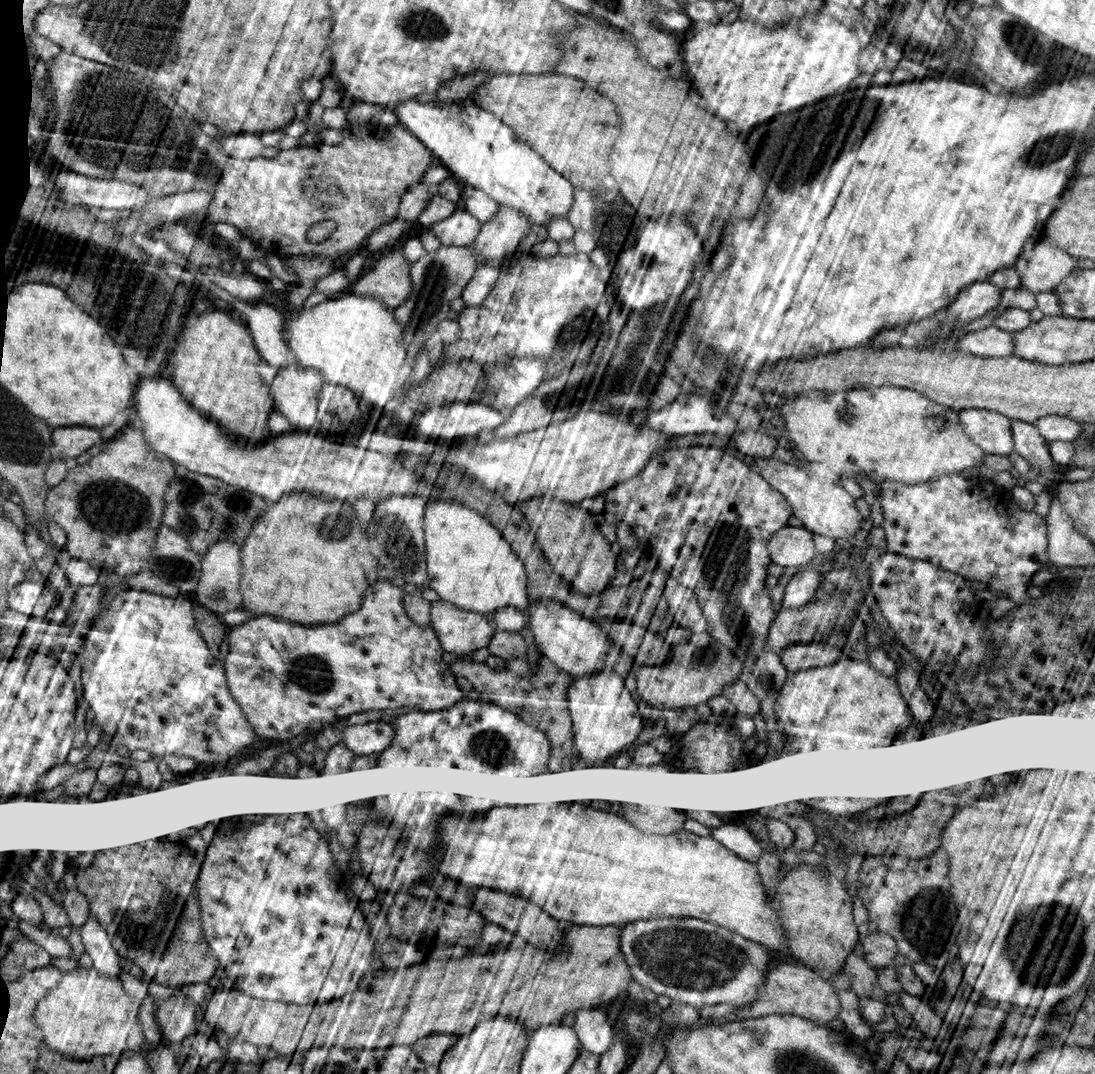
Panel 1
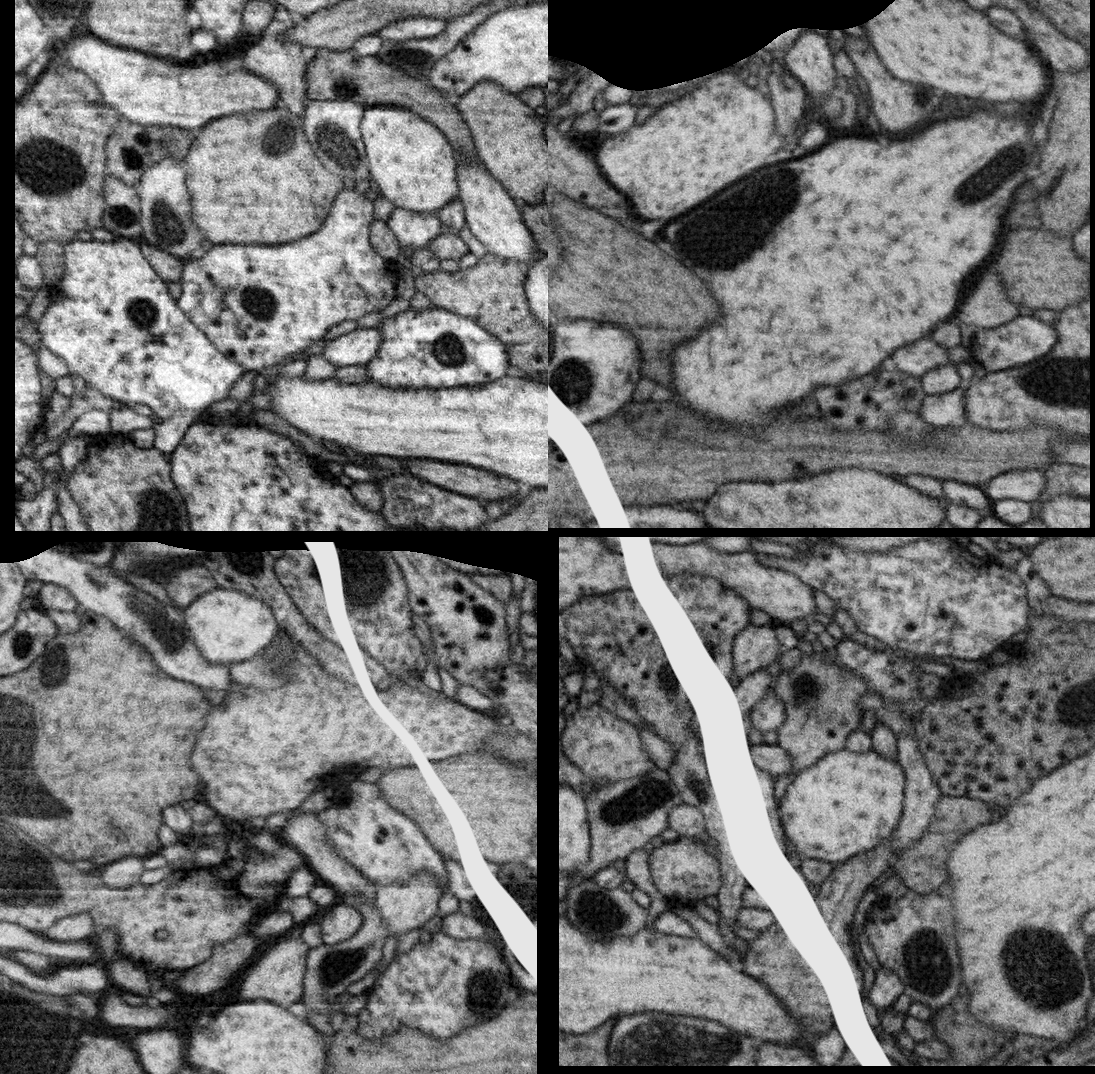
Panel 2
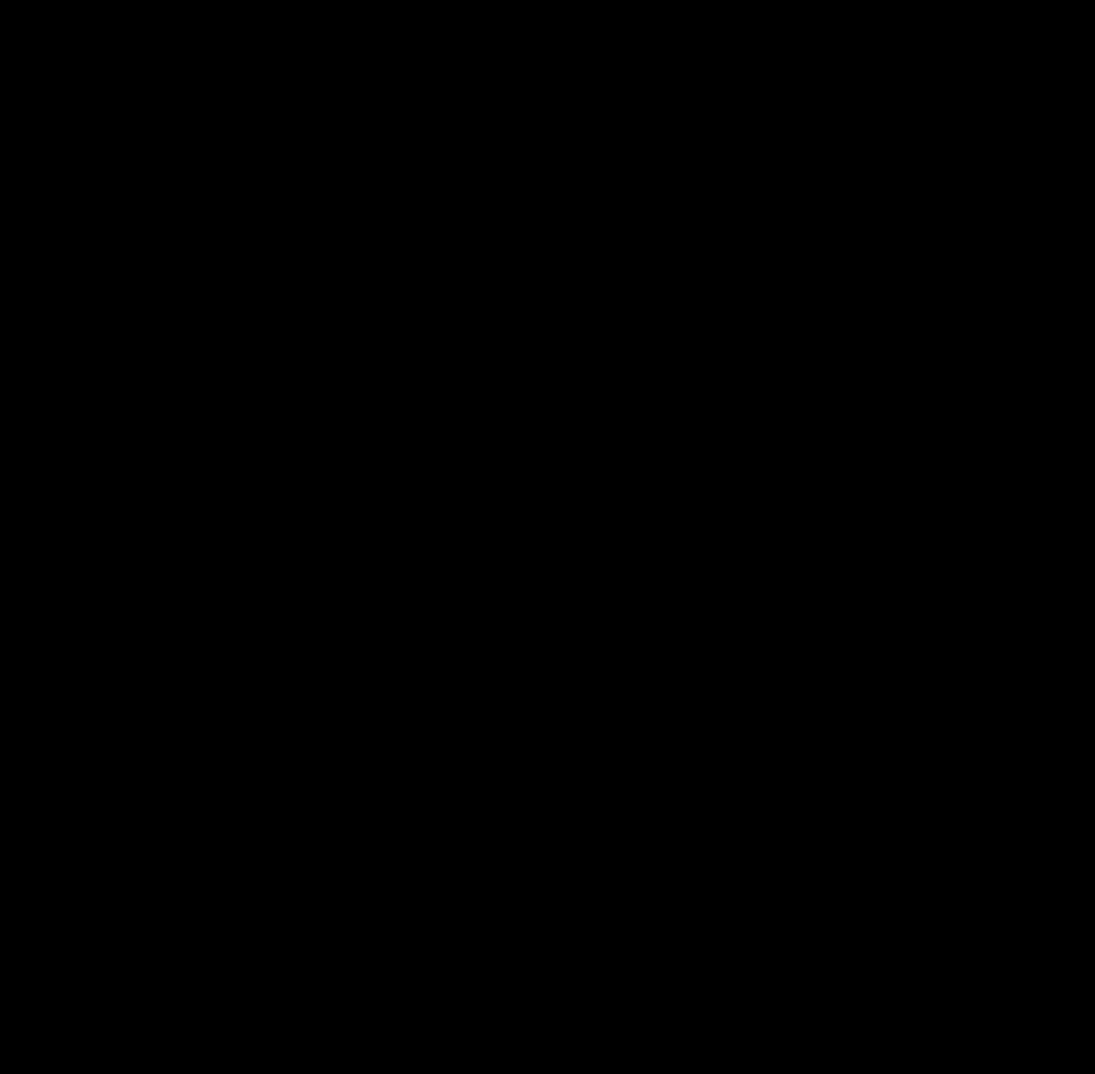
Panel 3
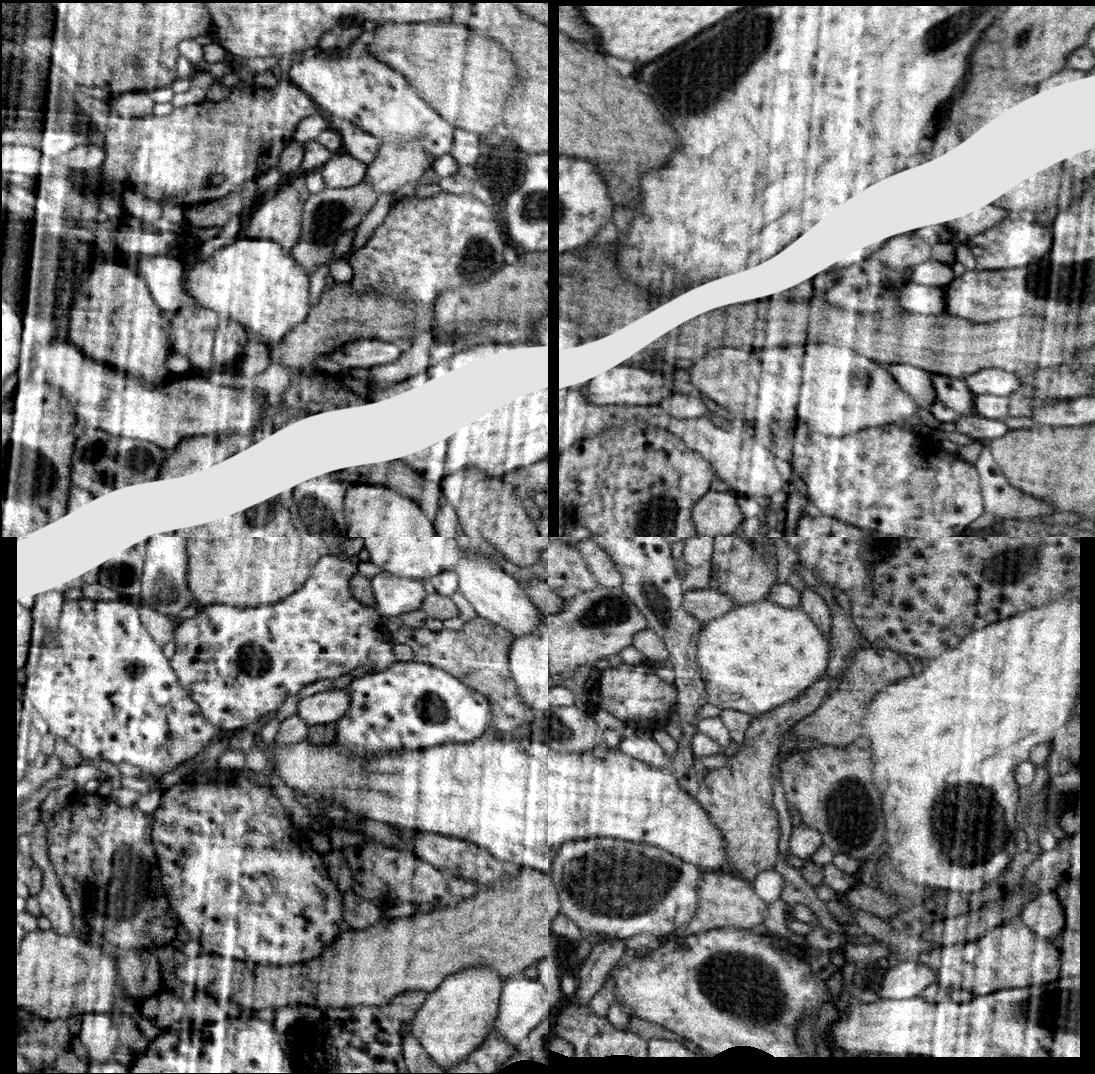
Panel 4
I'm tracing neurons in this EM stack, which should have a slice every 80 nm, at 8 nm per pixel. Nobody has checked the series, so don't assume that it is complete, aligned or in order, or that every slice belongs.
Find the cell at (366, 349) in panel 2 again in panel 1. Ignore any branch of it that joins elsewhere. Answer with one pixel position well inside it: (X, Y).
(371, 739)

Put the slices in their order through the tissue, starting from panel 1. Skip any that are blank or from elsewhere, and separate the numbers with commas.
1, 4, 2

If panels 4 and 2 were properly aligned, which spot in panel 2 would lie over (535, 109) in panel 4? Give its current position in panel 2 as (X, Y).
(566, 282)

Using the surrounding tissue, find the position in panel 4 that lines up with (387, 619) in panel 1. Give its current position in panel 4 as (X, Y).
(327, 595)

